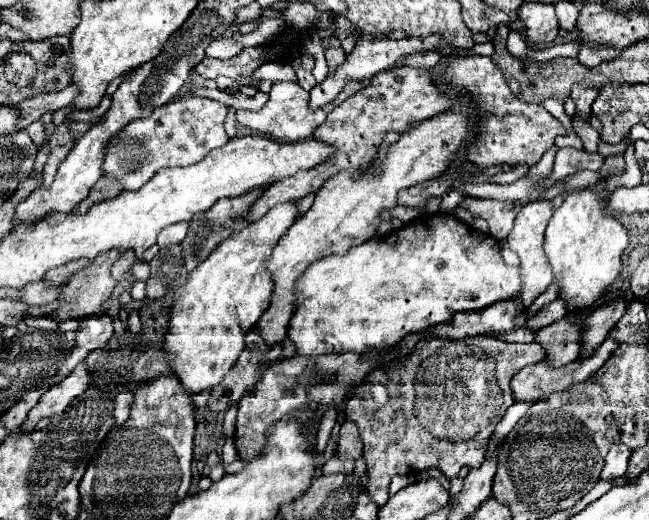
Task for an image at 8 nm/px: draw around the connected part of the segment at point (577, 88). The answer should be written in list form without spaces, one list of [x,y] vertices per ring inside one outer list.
[[[574,84],[572,88],[572,100],[576,102],[576,114],[580,114],[582,118],[588,120],[590,116],[590,106],[594,102],[594,98],[598,96],[598,88],[586,88],[584,84]]]

